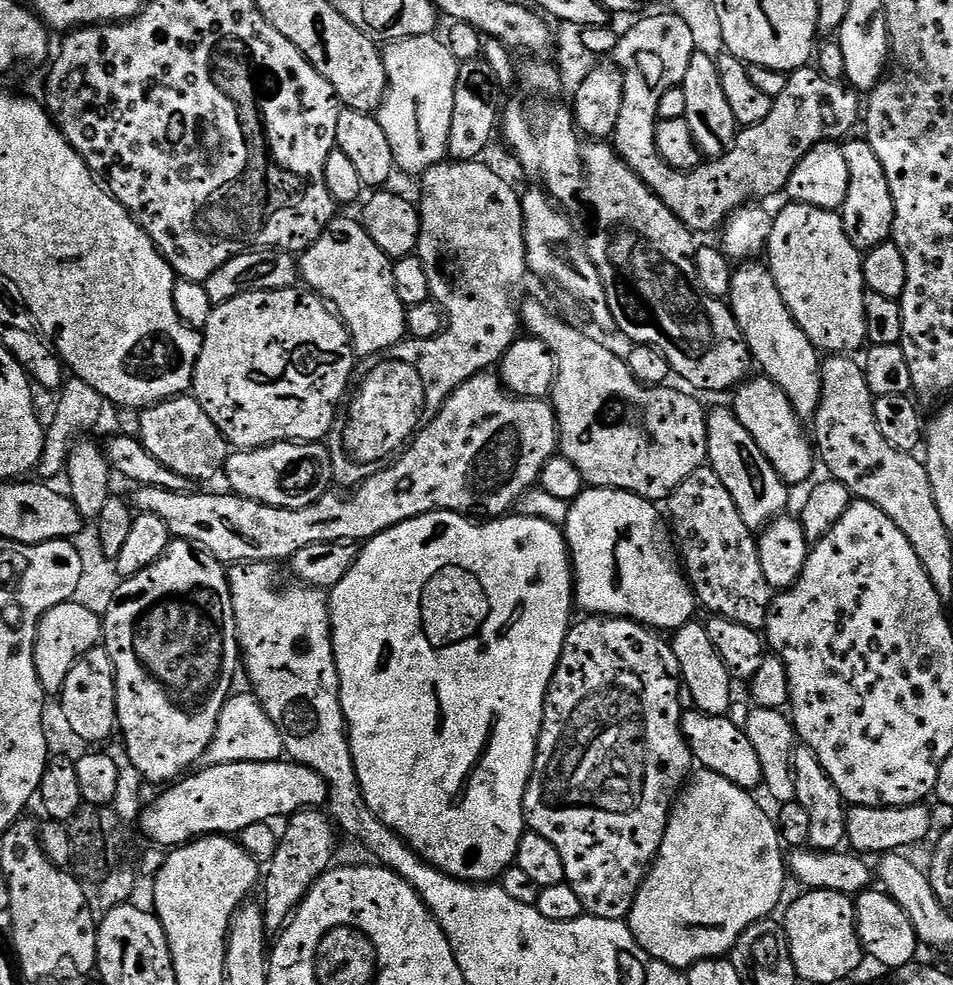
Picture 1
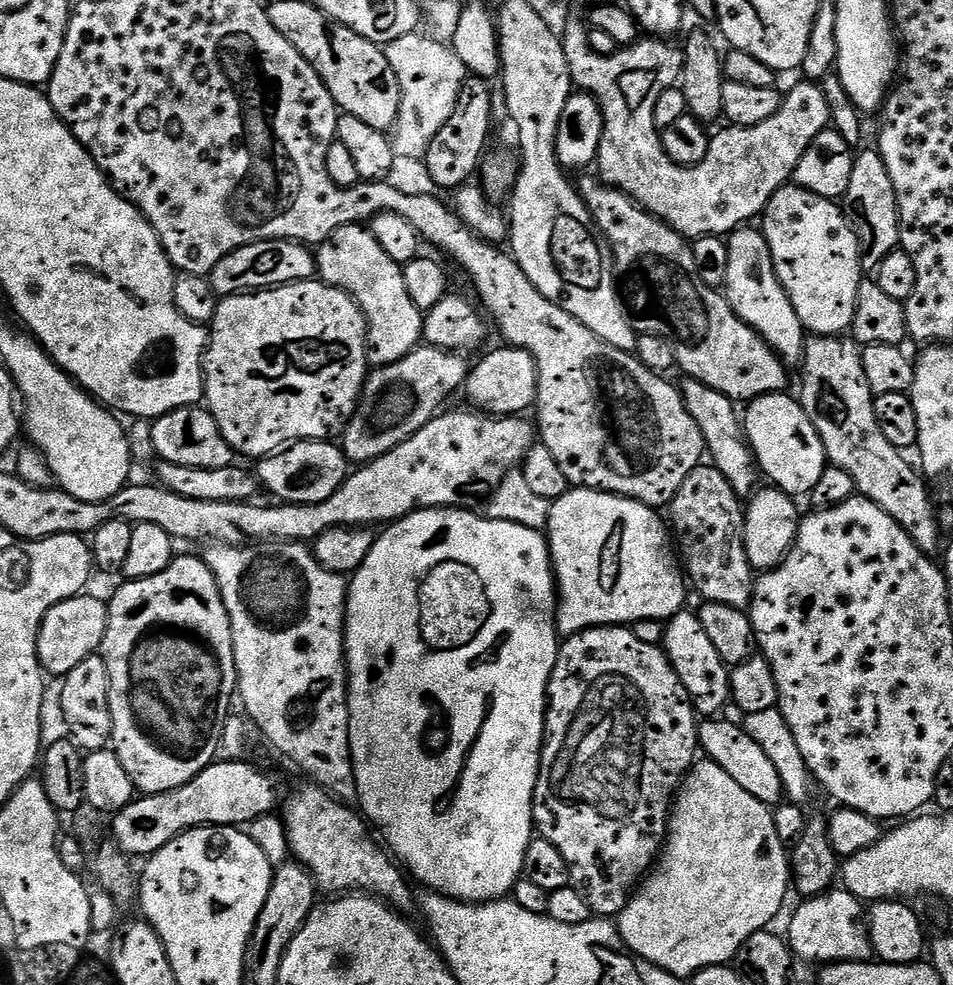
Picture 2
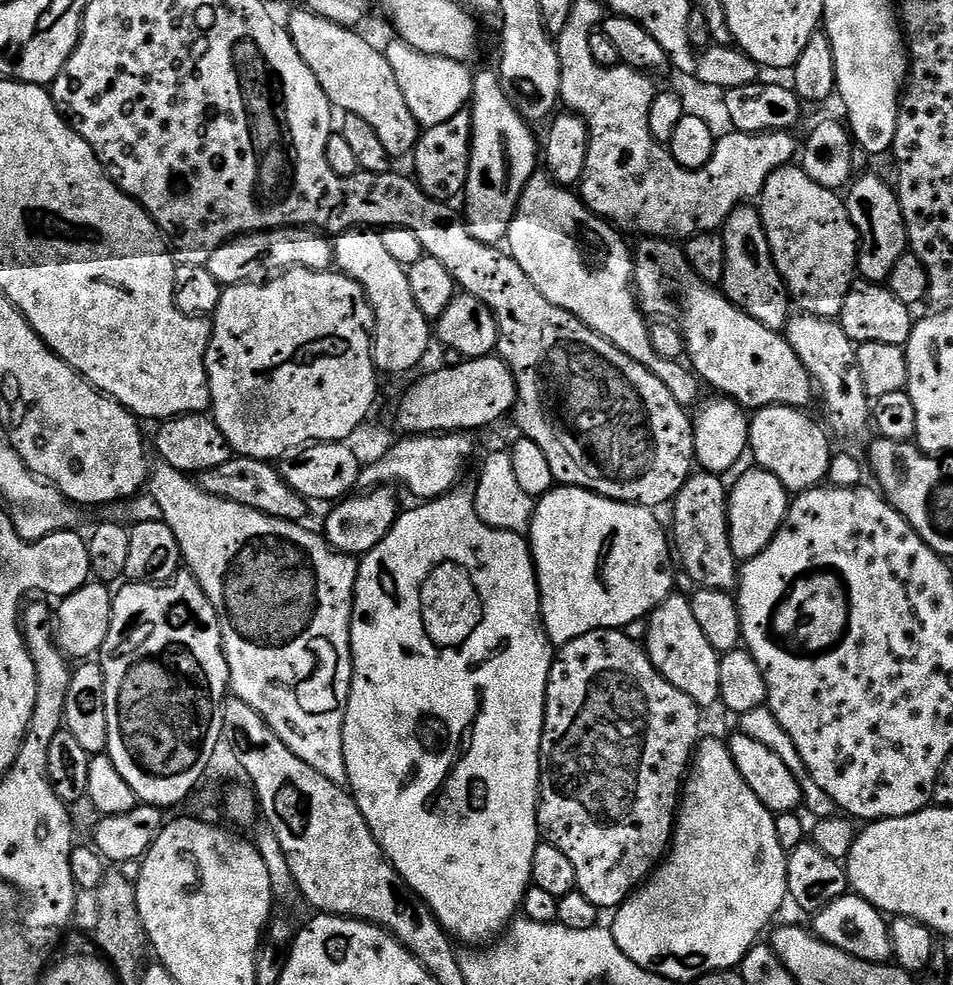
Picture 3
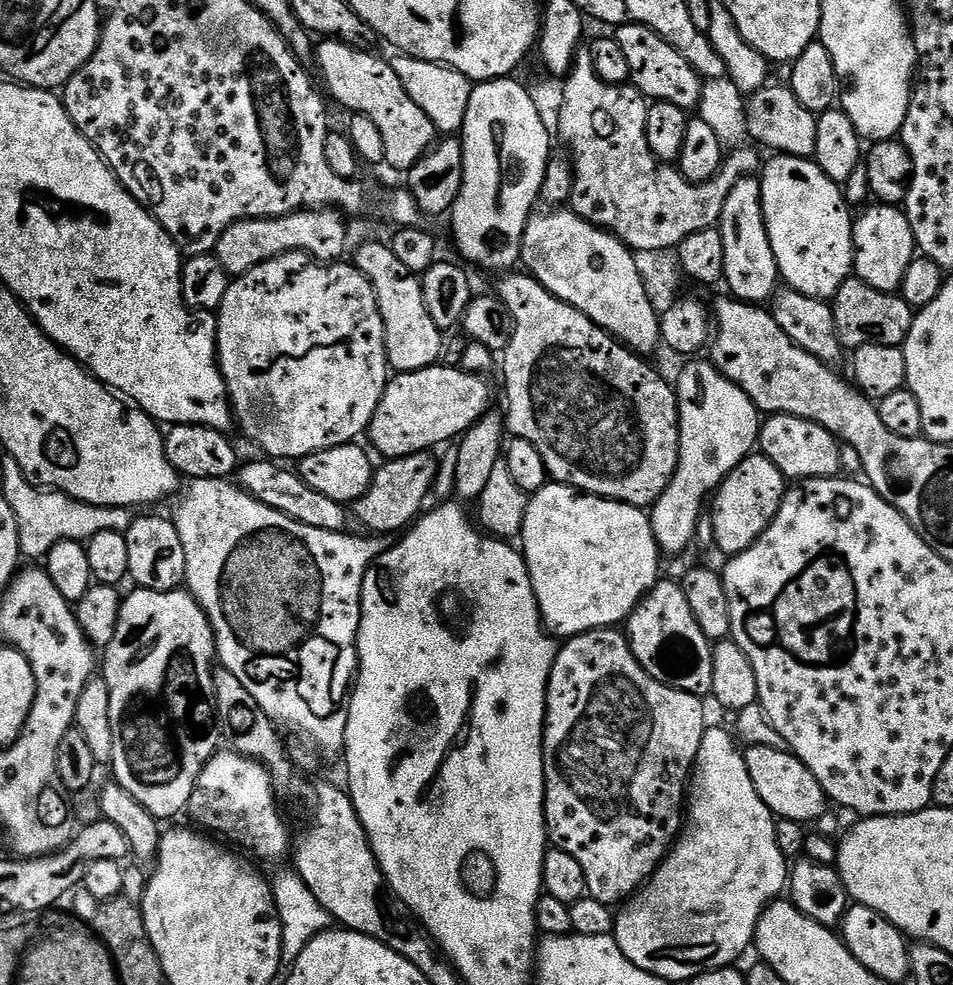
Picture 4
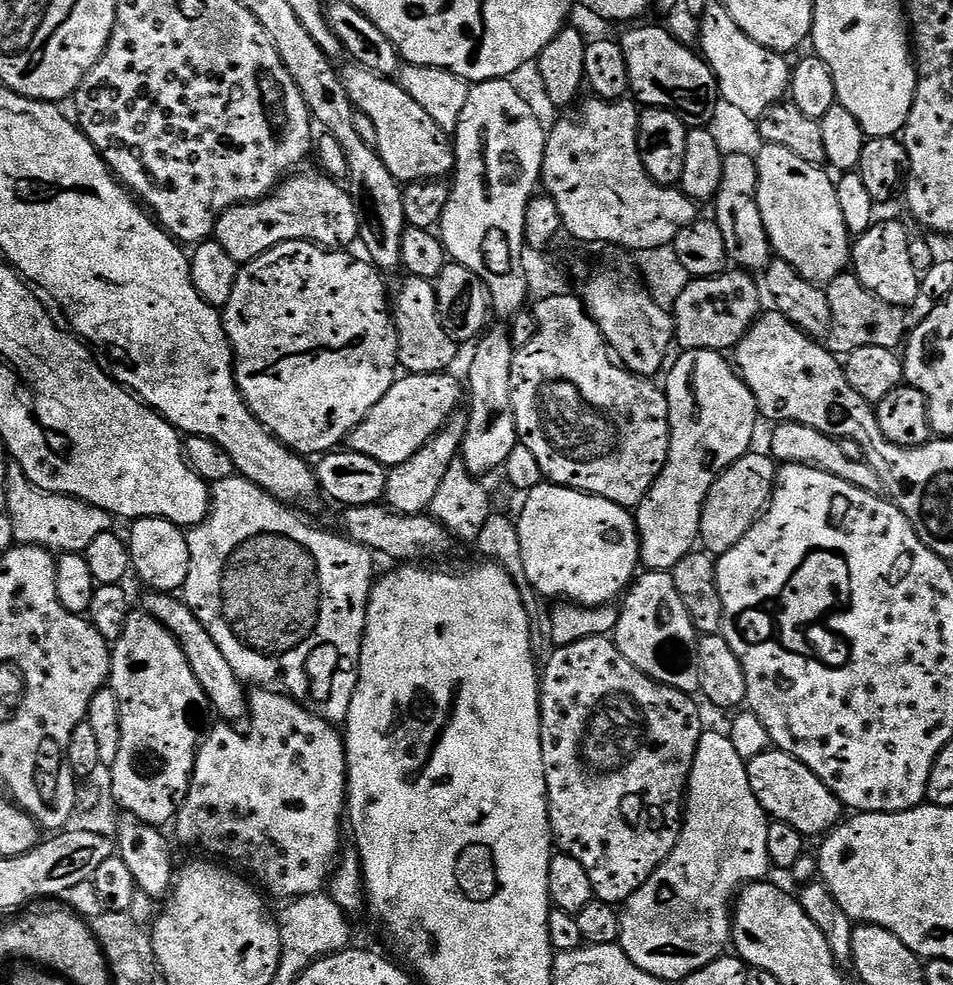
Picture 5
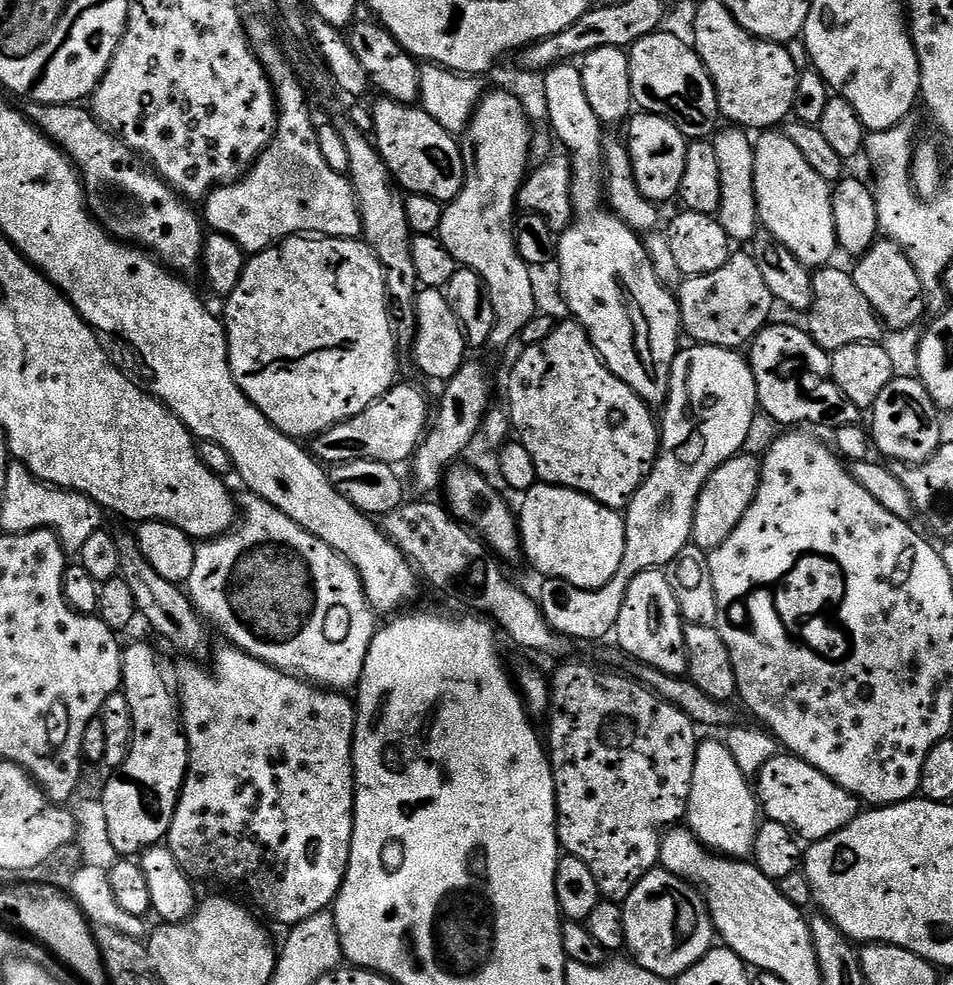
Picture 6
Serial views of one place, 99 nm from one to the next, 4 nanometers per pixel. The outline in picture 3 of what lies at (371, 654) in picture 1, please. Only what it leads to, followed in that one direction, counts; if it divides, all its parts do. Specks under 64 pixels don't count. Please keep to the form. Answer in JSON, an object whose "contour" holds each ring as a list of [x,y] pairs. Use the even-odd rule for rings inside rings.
{"contour":[[[460,491],[447,492],[446,495],[439,496],[436,500],[421,503],[416,506],[420,508],[412,508],[409,512],[408,509],[401,511],[396,518],[395,526],[390,530],[390,534],[386,534],[386,538],[382,538],[382,542],[378,542],[378,546],[374,546],[374,550],[370,550],[368,555],[359,561],[356,569],[356,590],[352,598],[352,689],[348,695],[346,718],[342,726],[342,750],[346,758],[348,784],[352,797],[356,799],[358,810],[362,810],[362,818],[366,818],[366,822],[370,826],[378,846],[383,850],[385,858],[398,870],[398,874],[404,879],[408,889],[421,896],[426,902],[426,906],[430,906],[430,910],[438,918],[441,926],[447,930],[449,936],[457,941],[465,940],[468,943],[465,945],[468,946],[484,946],[495,941],[507,929],[508,925],[517,919],[524,902],[524,895],[528,893],[529,888],[533,887],[534,854],[542,842],[538,809],[540,807],[540,743],[544,733],[544,695],[548,689],[548,675],[552,669],[554,645],[546,634],[544,621],[540,618],[540,587],[536,585],[536,563],[532,560],[532,549],[529,541],[523,535],[502,529],[492,529],[486,522],[482,522],[475,510],[473,493]]]}

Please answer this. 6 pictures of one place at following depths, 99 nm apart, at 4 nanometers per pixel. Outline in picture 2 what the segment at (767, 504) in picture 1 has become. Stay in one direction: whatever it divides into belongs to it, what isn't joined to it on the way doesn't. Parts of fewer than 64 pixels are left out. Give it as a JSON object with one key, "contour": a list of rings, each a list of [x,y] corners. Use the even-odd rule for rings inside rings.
{"contour":[[[691,378],[685,379],[683,382],[685,384],[679,385],[680,394],[684,398],[686,410],[690,410],[694,422],[698,422],[698,430],[702,430],[702,438],[711,463],[730,482],[730,486],[736,491],[737,496],[751,497],[761,483],[759,480],[762,480],[762,473],[757,465],[756,457],[752,454],[752,448],[745,439],[737,405],[726,394],[722,394],[702,382]]]}

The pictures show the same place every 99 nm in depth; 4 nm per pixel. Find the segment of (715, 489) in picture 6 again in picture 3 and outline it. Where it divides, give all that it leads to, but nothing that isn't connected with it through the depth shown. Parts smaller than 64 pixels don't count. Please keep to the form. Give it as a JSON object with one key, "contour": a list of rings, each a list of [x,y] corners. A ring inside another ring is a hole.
{"contour":[[[752,466],[731,485],[728,494],[728,525],[730,526],[730,546],[734,550],[737,561],[753,560],[762,550],[770,546],[770,542],[778,534],[788,517],[790,493],[788,489],[774,478],[765,468]]]}

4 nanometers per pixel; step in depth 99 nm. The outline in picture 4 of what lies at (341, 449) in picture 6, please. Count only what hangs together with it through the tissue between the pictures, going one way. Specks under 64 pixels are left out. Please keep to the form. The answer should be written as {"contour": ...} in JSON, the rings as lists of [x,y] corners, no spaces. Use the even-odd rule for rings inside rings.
{"contour":[[[437,362],[430,368],[423,368],[422,370],[414,370],[413,372],[402,372],[393,375],[389,379],[388,384],[384,387],[384,393],[382,398],[378,402],[376,407],[376,412],[372,416],[372,421],[368,423],[368,431],[366,433],[367,439],[372,439],[372,444],[381,452],[381,457],[384,458],[395,458],[397,456],[412,456],[416,452],[427,452],[429,450],[435,449],[435,444],[439,446],[444,446],[449,442],[455,441],[457,438],[464,435],[485,412],[489,411],[490,405],[488,404],[492,400],[492,392],[488,389],[488,384],[484,381],[485,377],[483,375],[477,374],[475,372],[465,372],[463,368],[459,366],[453,366],[453,368],[443,368],[443,363]]]}

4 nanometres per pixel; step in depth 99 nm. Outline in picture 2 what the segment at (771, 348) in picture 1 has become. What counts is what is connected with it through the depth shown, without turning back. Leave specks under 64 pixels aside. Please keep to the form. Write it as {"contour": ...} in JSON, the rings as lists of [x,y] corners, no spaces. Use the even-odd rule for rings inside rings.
{"contour":[[[741,226],[727,237],[730,263],[722,292],[742,322],[746,322],[779,355],[785,365],[799,365],[804,359],[806,329],[798,318],[778,274],[763,231],[756,226]]]}

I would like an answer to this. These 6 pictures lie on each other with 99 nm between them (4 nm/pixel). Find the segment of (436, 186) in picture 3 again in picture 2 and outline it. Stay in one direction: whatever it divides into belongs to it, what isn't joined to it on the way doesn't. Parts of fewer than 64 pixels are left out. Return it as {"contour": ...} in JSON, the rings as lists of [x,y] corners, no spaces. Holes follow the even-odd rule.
{"contour":[[[469,75],[458,94],[458,102],[442,130],[434,134],[434,142],[430,142],[430,150],[424,155],[423,167],[428,167],[428,176],[440,188],[455,190],[477,175],[486,155],[488,131],[492,128],[492,87],[489,81]]]}

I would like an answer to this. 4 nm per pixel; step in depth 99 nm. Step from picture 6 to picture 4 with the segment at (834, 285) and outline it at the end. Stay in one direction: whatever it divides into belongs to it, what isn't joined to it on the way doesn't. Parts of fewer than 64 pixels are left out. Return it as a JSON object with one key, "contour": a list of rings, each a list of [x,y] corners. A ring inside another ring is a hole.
{"contour":[[[855,278],[842,282],[830,303],[836,333],[840,339],[841,349],[844,350],[855,350],[867,344],[899,348],[907,338],[912,325],[914,309],[901,296],[891,292],[879,292],[866,286],[866,282]]]}

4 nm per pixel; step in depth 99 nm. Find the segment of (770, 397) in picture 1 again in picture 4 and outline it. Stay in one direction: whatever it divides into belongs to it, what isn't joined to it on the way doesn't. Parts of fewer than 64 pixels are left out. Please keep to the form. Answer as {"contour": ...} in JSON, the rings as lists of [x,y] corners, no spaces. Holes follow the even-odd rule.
{"contour":[[[769,415],[761,423],[758,441],[759,451],[789,481],[827,480],[841,475],[840,450],[841,445],[836,437],[831,436],[822,426],[797,416]]]}

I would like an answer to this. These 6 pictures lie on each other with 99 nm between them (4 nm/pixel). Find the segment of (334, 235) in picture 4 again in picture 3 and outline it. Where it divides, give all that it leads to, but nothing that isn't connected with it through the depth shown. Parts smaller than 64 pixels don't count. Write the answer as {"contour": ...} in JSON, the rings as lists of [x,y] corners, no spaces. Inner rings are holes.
{"contour":[[[274,228],[271,232],[254,232],[251,236],[238,236],[235,240],[227,240],[222,247],[214,250],[206,267],[214,278],[218,278],[221,286],[234,284],[251,284],[263,282],[277,274],[283,274],[290,268],[309,268],[315,272],[326,272],[334,264],[334,244],[327,235],[307,228]]]}

